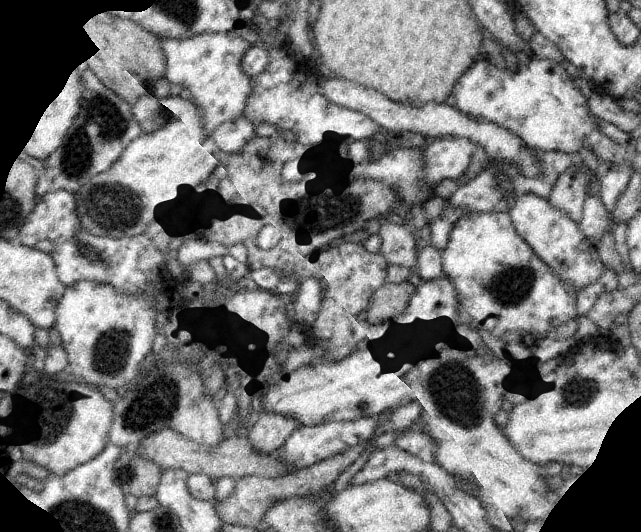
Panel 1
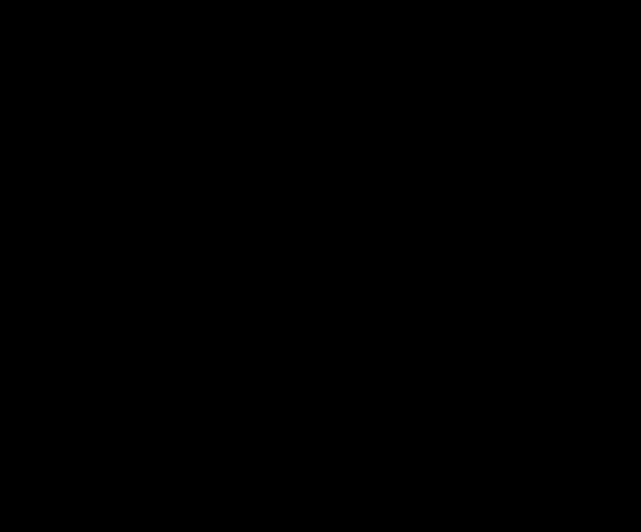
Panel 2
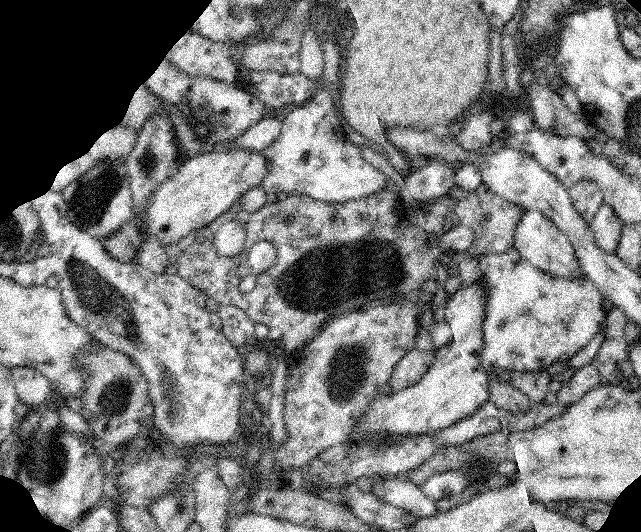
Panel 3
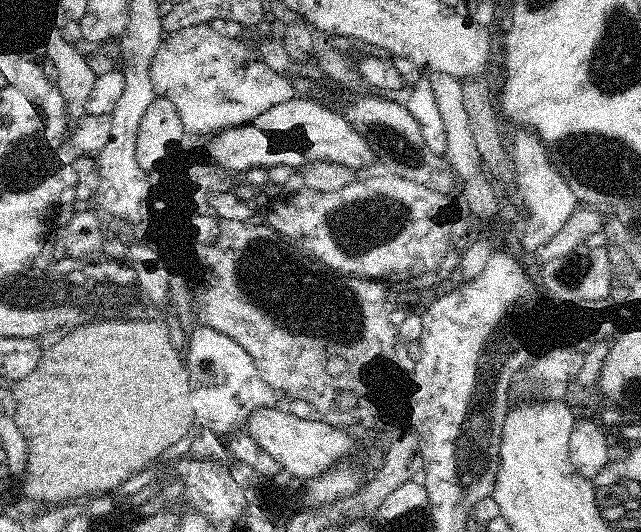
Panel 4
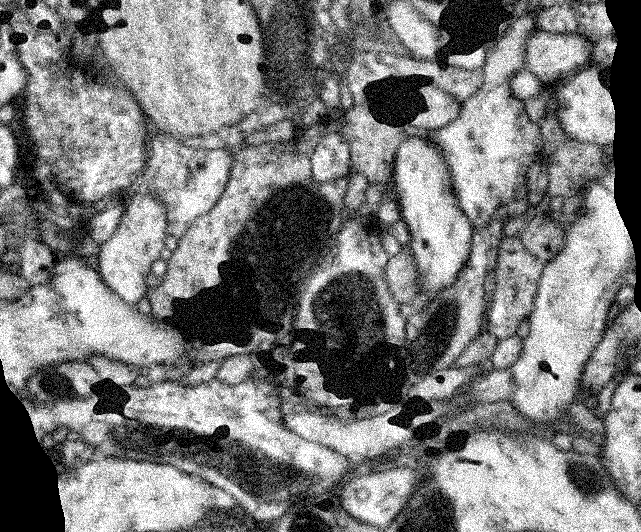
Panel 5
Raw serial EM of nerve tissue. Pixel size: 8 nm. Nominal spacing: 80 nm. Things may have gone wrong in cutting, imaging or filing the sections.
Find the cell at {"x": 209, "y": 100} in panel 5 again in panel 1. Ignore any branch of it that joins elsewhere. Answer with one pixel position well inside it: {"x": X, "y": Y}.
{"x": 394, "y": 17}

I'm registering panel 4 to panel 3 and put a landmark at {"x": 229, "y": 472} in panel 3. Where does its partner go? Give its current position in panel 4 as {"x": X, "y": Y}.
{"x": 522, "y": 250}

